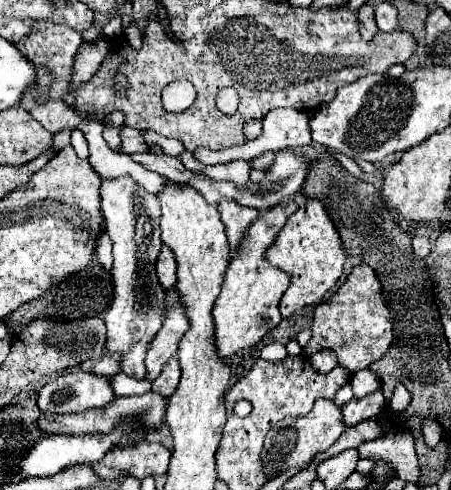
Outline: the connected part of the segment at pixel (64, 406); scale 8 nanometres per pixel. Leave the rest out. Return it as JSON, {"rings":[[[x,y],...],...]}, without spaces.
{"rings":[[[71,373],[49,379],[37,395],[37,407],[43,413],[77,413],[105,407],[113,397],[109,379],[93,373]]]}

